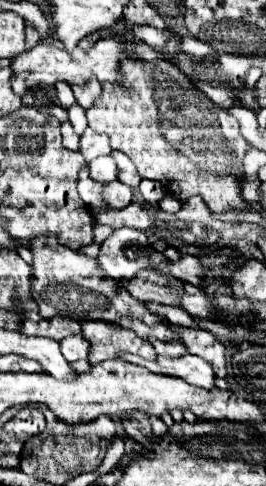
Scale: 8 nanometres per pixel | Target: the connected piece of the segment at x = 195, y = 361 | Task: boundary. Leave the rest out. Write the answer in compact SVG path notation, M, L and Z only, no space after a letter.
M186 354L182 358L164 358L164 356L160 356L156 362L142 360L142 358L136 356L136 362L146 366L152 372L182 378L188 384L198 386L198 388L206 388L206 390L216 388L212 364L204 358L200 358L200 356L194 356L194 354Z

